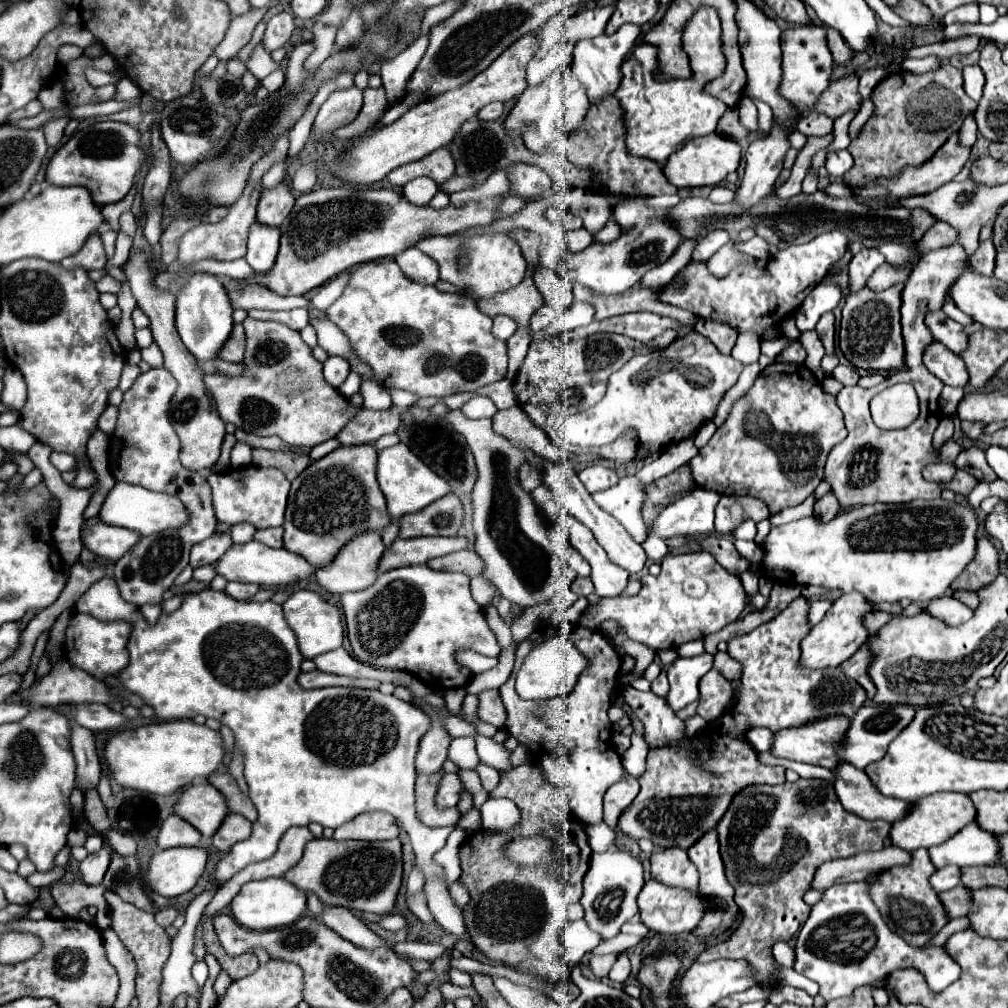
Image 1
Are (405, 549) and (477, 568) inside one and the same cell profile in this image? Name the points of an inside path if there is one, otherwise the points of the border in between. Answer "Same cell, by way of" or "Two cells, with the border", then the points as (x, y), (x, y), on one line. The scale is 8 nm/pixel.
Two cells, with the border (427, 565), (431, 560), (434, 560), (435, 558), (447, 556), (447, 554), (460, 552), (461, 550), (466, 550), (470, 547), (473, 547)

